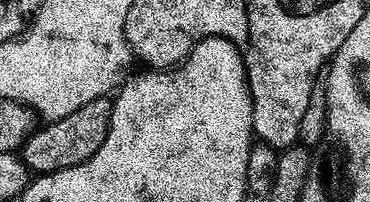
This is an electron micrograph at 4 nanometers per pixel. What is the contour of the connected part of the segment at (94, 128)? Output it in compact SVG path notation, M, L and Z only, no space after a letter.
M108 96L94 98L94 102L86 102L86 106L74 110L74 114L66 114L66 118L37 127L23 146L22 159L36 174L56 172L59 168L78 166L82 162L86 162L86 158L90 158L90 154L96 153L98 146L102 146L102 142L106 142L111 117L112 100Z

